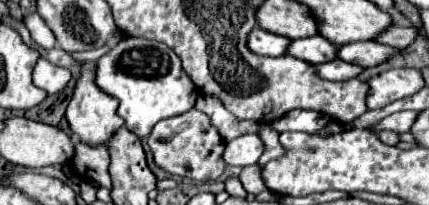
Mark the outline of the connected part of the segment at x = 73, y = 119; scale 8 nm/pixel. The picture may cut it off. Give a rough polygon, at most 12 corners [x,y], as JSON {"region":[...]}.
{"region":[[82,66],[66,118],[82,142],[108,146],[124,120],[118,100]]}

